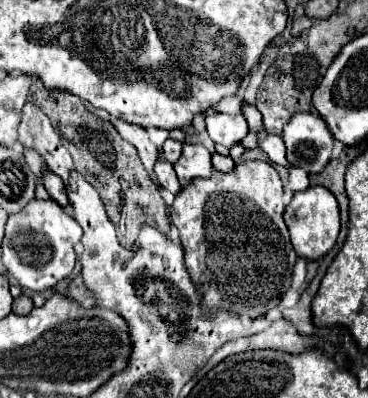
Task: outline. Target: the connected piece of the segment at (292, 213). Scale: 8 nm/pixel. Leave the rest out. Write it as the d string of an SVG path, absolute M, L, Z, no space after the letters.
M309 186L303 192L295 192L293 200L285 208L283 218L291 232L291 244L299 258L319 260L337 244L337 236L339 236L339 228L341 228L339 206L337 206L337 200L333 198L333 194L329 194L329 190L325 190L321 186Z

